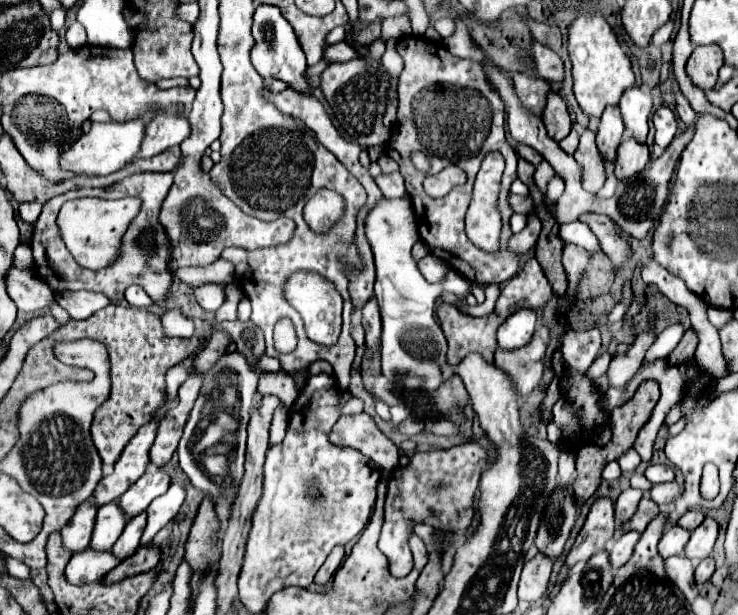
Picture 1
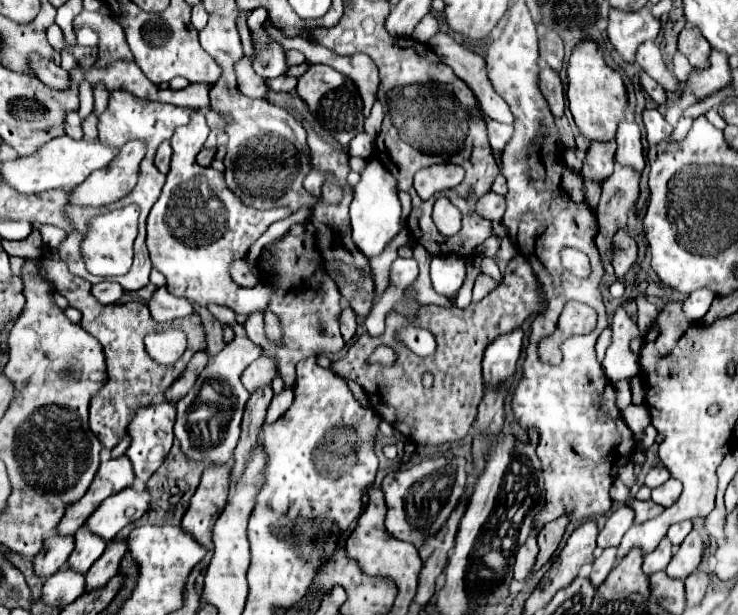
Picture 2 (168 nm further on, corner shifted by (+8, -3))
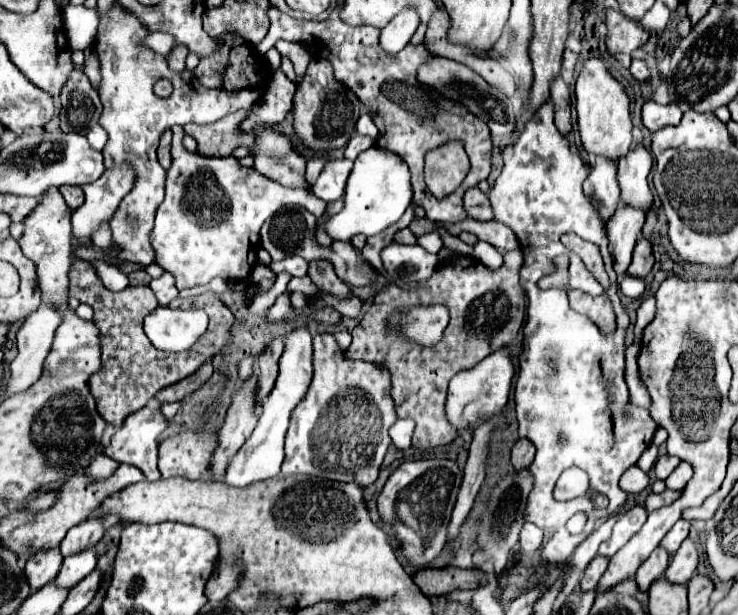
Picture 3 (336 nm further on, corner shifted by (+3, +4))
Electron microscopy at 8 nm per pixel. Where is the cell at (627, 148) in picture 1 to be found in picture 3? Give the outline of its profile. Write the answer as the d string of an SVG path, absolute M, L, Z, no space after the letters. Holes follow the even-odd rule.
M622 204L616 210L616 214L610 218L606 230L608 230L608 242L610 242L608 248L614 258L616 274L626 274L632 262L632 250L636 246L642 226L644 226L644 212L630 208L626 204Z

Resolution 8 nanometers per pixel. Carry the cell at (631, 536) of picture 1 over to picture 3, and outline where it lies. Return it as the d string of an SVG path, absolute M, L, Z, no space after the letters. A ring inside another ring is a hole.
M596 556L596 558L588 564L588 568L584 570L584 576L582 576L582 580L580 580L580 592L588 592L588 590L596 588L598 580L600 580L600 576L604 574L606 568L608 568L608 558Z

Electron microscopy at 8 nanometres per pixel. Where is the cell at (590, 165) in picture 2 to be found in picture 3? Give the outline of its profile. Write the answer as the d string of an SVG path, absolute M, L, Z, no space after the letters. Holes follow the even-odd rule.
M604 156L596 158L594 170L588 174L584 182L584 194L594 202L596 210L600 212L602 224L612 218L620 204L620 188L616 180L616 164Z

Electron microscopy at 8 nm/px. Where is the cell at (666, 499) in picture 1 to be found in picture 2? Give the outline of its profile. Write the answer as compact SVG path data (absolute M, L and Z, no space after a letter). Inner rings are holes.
M669 479L667 483L653 489L651 499L663 507L671 507L679 499L679 495L681 495L681 483L677 479Z

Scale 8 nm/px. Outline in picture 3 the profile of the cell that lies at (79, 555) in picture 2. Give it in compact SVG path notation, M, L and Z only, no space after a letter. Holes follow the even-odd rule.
M94 548L90 550L84 550L76 556L68 556L64 562L62 562L62 568L54 580L56 586L60 588L74 588L80 580L84 580L92 570L96 568L96 554L94 554Z

